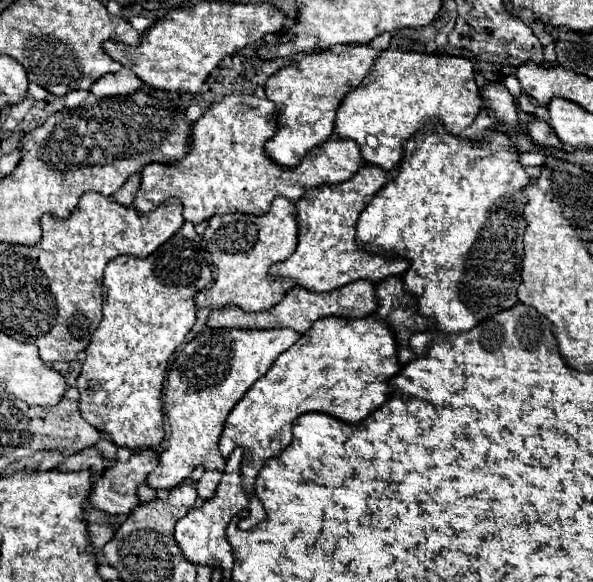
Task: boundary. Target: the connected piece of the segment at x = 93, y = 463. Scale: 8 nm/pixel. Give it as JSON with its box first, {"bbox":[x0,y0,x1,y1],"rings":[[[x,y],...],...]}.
{"bbox":[55,448,111,473],"rings":[[[90,448],[90,450],[83,450],[78,454],[67,457],[55,469],[61,471],[93,469],[94,472],[99,473],[111,464],[108,462],[104,463],[103,458],[103,455],[96,448]]]}

